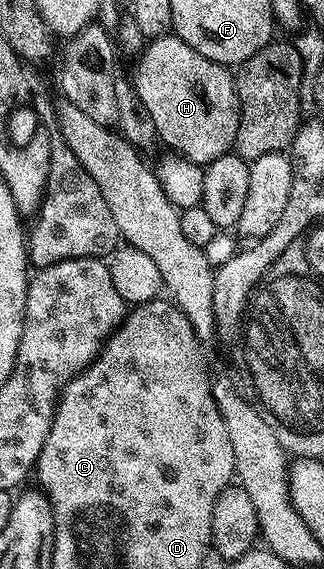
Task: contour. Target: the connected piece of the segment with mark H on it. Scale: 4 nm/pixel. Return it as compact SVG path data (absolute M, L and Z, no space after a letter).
M168 33L159 39L150 40L144 46L141 54L138 56L137 62L139 64L135 67L135 75L133 74L133 82L136 93L140 97L140 101L144 103L145 109L152 118L153 125L156 127L157 139L161 144L164 143L167 149L170 149L174 154L182 155L184 159L188 159L190 163L197 163L206 165L211 163L217 157L228 154L235 146L235 138L237 137L237 125L239 124L239 95L235 91L235 81L230 71L224 64L213 61L209 57L205 57L201 53L197 53L197 49L193 49L185 41L181 41L178 35Z

